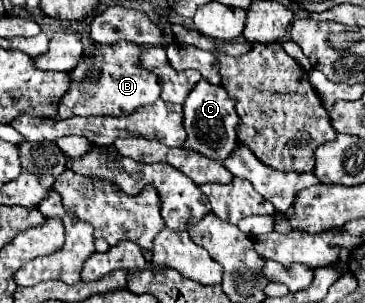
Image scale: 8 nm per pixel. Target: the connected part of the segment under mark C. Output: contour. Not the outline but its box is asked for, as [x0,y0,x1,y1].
[183,78,241,160]

